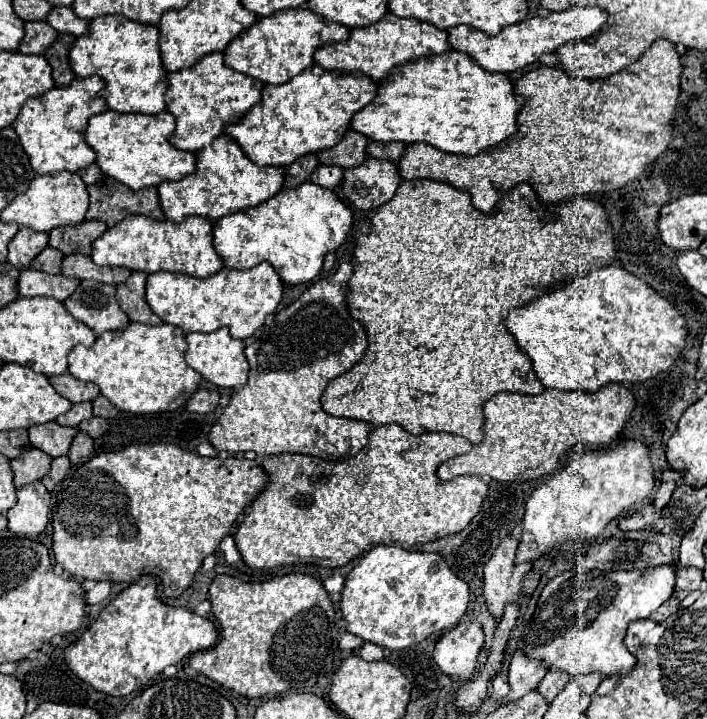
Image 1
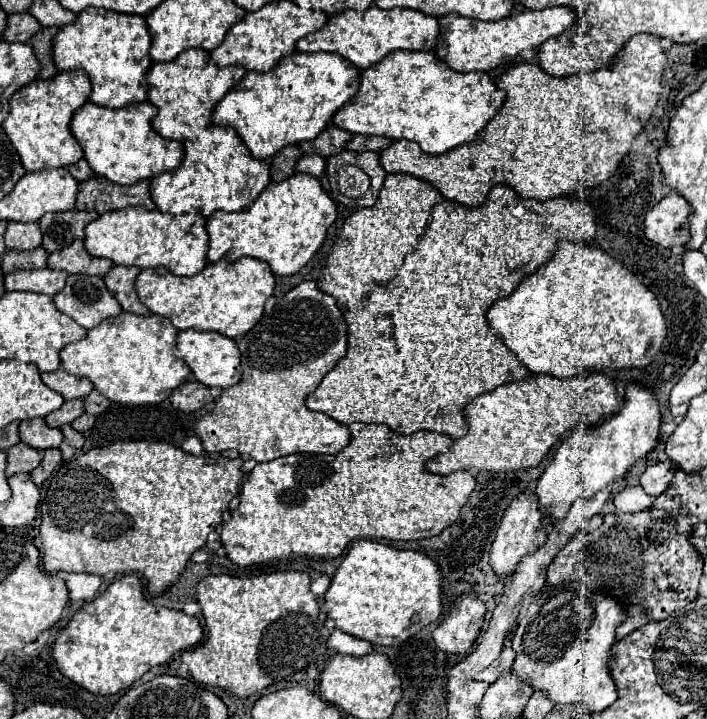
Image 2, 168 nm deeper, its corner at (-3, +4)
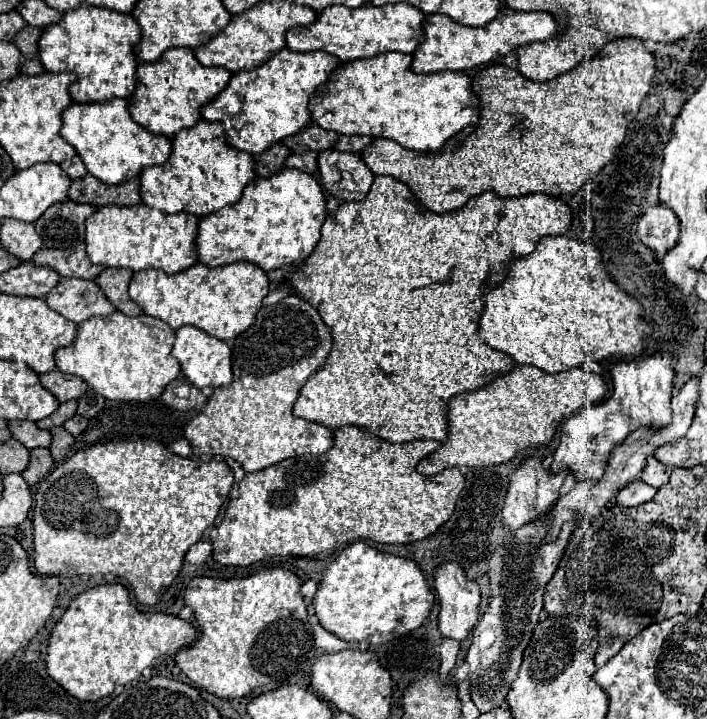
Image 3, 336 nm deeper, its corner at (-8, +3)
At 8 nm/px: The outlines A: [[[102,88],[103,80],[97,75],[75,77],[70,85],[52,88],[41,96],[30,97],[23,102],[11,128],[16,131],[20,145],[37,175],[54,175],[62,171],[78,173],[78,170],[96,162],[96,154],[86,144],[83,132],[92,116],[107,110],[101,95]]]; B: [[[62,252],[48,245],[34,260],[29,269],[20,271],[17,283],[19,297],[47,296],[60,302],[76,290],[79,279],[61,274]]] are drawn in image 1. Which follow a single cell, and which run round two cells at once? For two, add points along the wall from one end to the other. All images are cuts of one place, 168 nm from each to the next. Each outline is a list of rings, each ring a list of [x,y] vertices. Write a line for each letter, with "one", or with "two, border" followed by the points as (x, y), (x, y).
A: one
B: two, border (29, 269), (37, 269), (52, 274), (60, 273)

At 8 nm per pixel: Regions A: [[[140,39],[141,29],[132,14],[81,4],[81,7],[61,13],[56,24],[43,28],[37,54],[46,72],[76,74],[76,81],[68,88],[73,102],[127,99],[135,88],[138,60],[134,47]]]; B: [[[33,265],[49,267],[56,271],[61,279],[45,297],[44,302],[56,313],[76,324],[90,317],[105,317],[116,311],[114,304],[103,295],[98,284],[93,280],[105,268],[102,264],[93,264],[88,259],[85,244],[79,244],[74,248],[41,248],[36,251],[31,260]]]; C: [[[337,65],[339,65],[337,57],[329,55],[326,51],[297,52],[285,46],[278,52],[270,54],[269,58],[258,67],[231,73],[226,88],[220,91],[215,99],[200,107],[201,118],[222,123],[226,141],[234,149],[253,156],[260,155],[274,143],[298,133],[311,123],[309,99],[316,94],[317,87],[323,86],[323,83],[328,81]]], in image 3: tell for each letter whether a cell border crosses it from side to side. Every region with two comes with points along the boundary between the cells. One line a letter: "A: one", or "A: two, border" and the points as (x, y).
A: one
B: two, border (61, 277), (73, 276), (92, 280)
C: one

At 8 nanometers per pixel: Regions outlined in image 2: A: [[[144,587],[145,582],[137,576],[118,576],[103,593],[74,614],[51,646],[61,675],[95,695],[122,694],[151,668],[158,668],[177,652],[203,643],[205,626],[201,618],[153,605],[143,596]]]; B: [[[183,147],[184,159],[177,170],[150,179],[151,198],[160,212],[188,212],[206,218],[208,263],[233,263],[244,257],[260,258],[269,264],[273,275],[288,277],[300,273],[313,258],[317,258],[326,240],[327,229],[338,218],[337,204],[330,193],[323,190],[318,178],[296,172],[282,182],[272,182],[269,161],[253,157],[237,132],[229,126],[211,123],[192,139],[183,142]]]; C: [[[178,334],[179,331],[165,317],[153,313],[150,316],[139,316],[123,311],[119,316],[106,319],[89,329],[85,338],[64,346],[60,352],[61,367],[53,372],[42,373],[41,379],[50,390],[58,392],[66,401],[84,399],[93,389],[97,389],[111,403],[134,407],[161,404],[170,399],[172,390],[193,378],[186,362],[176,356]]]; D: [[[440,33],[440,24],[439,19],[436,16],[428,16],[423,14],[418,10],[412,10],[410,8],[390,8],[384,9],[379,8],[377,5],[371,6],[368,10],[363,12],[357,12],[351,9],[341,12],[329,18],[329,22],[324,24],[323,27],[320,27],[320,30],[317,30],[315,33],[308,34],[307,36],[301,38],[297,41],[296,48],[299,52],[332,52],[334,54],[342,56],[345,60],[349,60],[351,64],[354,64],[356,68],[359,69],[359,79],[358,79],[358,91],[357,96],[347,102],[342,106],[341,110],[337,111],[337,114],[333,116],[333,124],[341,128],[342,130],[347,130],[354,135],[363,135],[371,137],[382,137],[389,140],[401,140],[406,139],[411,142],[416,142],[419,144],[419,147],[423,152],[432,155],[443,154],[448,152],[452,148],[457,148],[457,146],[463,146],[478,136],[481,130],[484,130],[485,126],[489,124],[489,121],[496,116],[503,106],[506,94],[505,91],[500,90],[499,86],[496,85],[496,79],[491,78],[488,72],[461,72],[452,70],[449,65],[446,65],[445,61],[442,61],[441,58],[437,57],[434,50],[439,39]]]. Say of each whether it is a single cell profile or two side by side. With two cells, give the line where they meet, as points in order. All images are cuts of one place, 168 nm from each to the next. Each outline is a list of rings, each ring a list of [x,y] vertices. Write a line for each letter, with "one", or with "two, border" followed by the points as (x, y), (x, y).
A: one
B: two, border (271, 181), (250, 204), (239, 211), (218, 210), (206, 218)
C: two, border (61, 368), (75, 375), (86, 377), (95, 388)
D: two, border (433, 51), (395, 49), (377, 63), (360, 71)

